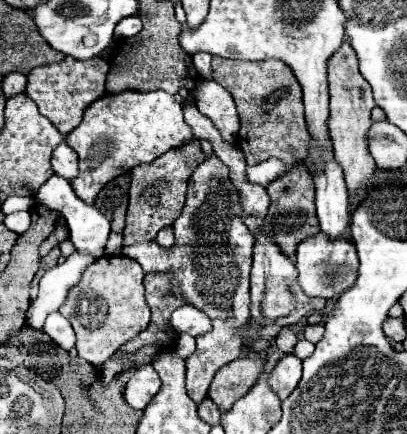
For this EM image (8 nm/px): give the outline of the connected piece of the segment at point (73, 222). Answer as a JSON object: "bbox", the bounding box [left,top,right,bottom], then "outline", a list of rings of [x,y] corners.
{"bbox":[38,175,110,257],"outline":[[[52,175],[44,185],[38,189],[38,201],[42,205],[46,205],[48,209],[54,209],[58,211],[66,223],[68,223],[68,229],[70,229],[70,241],[74,243],[76,251],[80,253],[90,253],[94,257],[100,257],[102,255],[102,249],[108,241],[108,235],[110,235],[110,221],[94,207],[94,205],[84,205],[76,193],[72,191],[72,185],[68,179],[62,179],[58,175]]]}

